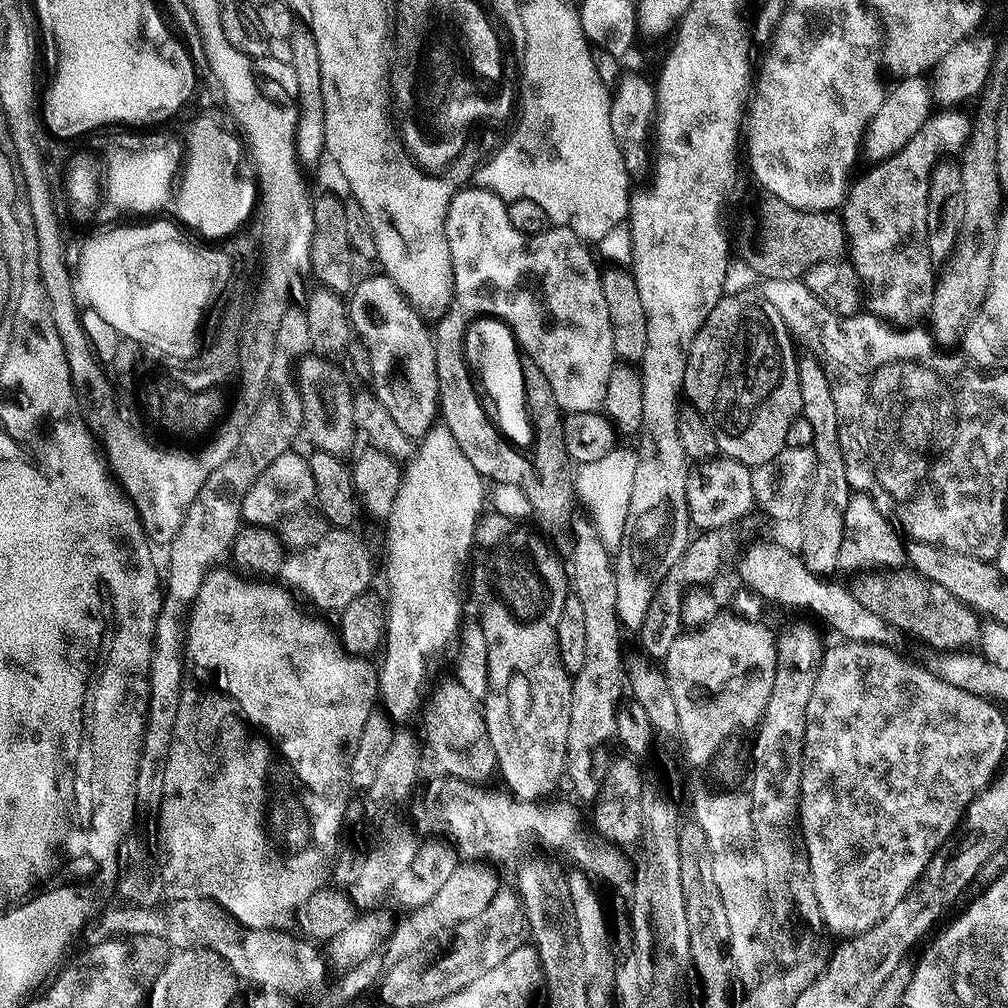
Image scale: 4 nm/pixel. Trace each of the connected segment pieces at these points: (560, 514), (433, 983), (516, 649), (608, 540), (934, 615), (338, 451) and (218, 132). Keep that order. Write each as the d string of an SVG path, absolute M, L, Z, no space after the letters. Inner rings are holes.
M459 310L445 312L434 324L436 377L440 395L438 412L442 417L442 423L448 427L450 434L454 434L454 442L458 442L458 446L462 446L462 454L466 454L466 458L470 458L474 470L478 470L478 474L483 476L485 481L516 484L518 490L522 490L526 494L526 498L530 498L532 512L540 515L542 523L557 524L558 527L564 528L572 520L573 501L570 499L569 493L546 492L544 487L541 487L531 459L523 451L513 447L501 435L493 417L488 412L484 413L484 408L480 405L479 398L476 397L478 388L474 383L470 365L465 359L464 340L467 338L468 326L469 321L466 319L465 313Z
M501 887L497 895L490 899L490 904L482 914L458 925L452 945L441 956L433 955L427 961L415 985L417 991L421 990L419 1003L432 1003L436 999L446 998L447 995L462 990L464 986L473 982L474 978L481 977L486 970L493 969L516 947L525 943L527 928L527 914L520 896L511 887Z
M536 544L527 562L498 572L478 572L472 580L476 600L480 603L478 621L486 640L488 692L482 701L490 746L496 755L499 775L504 775L507 791L520 801L539 801L552 792L565 773L567 734L570 725L570 698L573 677L558 654L558 618L570 595L570 581L565 567L553 562L551 550Z
M616 446L604 457L586 462L575 469L574 496L584 503L587 519L600 536L605 548L615 550L622 542L622 530L626 526L626 506L630 506L630 485L634 482L636 453L630 447Z
M907 567L864 570L851 578L850 587L854 598L858 598L866 610L874 610L874 614L878 614L878 618L882 618L893 629L905 628L913 632L918 639L925 640L932 650L964 650L979 641L977 613L942 586Z
M314 355L301 356L294 368L294 379L300 390L300 401L304 411L302 428L306 436L308 432L308 440L313 444L313 449L344 458L348 451L351 453L357 447L356 440L358 441L352 401L354 385L348 381L349 373L344 373L334 361Z
M200 116L191 122L184 144L186 153L182 170L186 174L186 179L181 191L181 197L178 198L181 216L186 219L188 227L198 230L199 233L206 234L209 240L228 236L236 231L247 218L249 221L257 203L258 190L255 183L253 181L252 183L246 182L238 176L240 148L242 152L241 141L238 136L236 138L232 133L222 128L214 117Z

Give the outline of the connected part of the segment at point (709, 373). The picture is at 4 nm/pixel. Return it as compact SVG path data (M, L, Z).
M759 291L736 292L733 296L725 294L720 297L718 306L710 310L710 318L706 318L690 346L682 392L686 400L688 398L687 403L706 418L717 449L723 455L756 469L775 461L786 447L786 430L790 428L790 422L801 415L802 406L795 347L792 333L786 322L782 322L782 314L778 314L778 310L774 310L771 302Z

